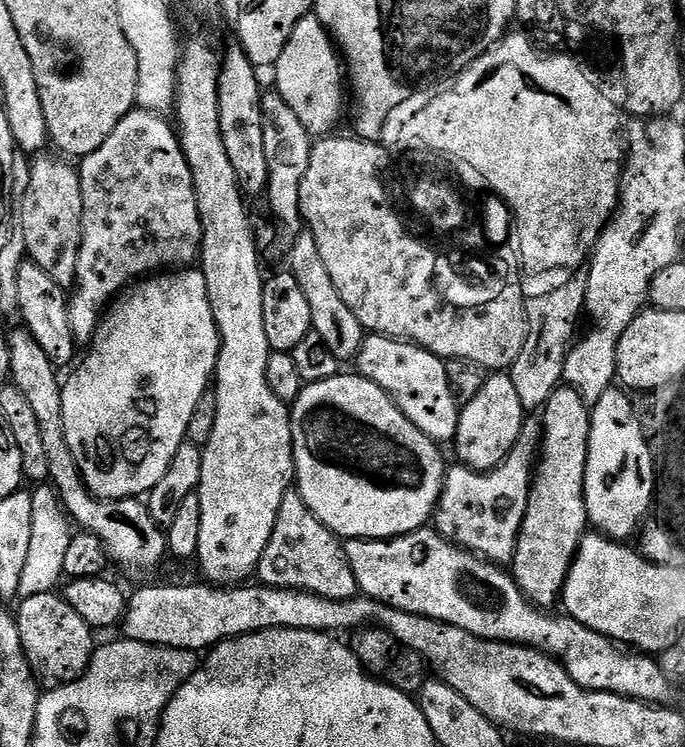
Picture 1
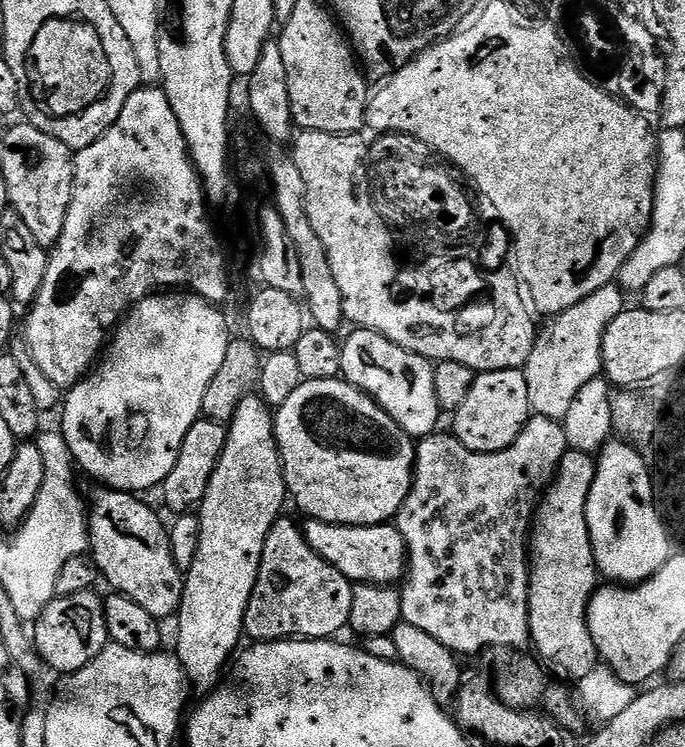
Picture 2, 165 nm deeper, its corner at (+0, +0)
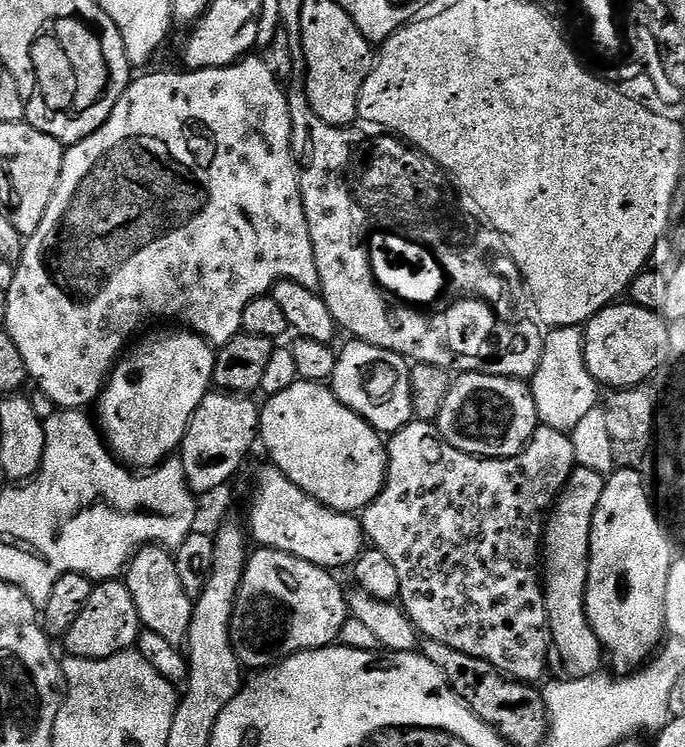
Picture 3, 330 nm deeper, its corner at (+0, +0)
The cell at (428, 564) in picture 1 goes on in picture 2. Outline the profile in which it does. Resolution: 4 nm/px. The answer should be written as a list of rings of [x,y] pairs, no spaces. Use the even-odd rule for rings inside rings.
[[[309,519],[302,531],[308,545],[326,562],[330,562],[347,580],[366,584],[395,585],[406,576],[408,545],[395,523],[387,524],[327,524]]]

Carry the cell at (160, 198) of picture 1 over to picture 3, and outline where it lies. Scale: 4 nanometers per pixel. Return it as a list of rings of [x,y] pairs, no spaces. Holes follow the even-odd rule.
[[[252,54],[226,68],[183,71],[137,75],[103,126],[65,151],[62,174],[58,178],[54,198],[50,198],[50,206],[38,230],[27,237],[23,256],[15,265],[14,282],[6,289],[8,305],[3,327],[10,338],[14,338],[14,346],[18,346],[22,362],[26,362],[31,383],[36,383],[56,403],[57,409],[84,410],[87,404],[95,405],[106,387],[108,377],[112,375],[112,369],[129,347],[127,336],[134,335],[151,320],[177,320],[180,323],[177,325],[196,333],[209,344],[219,346],[240,335],[246,306],[250,306],[250,302],[260,296],[269,295],[279,280],[293,280],[311,292],[316,292],[320,287],[310,226],[306,222],[306,210],[300,193],[300,173],[296,167],[296,156],[292,152],[288,94],[273,72],[271,63],[264,58],[259,60],[256,54]]]

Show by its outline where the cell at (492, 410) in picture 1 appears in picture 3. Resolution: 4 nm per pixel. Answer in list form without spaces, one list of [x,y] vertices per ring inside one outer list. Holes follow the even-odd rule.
[[[485,372],[457,375],[434,421],[440,439],[471,456],[485,460],[505,460],[520,453],[538,430],[535,399],[531,387],[511,376],[491,376]]]

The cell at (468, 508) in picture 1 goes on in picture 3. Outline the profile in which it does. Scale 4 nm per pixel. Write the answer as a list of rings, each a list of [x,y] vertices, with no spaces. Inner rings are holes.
[[[413,419],[411,424],[391,433],[386,444],[388,462],[384,483],[379,494],[363,508],[362,523],[365,537],[370,541],[371,547],[386,554],[386,558],[394,562],[400,583],[399,603],[411,623],[427,639],[437,640],[454,650],[462,650],[474,658],[490,662],[490,666],[503,672],[505,676],[511,676],[512,679],[521,682],[536,682],[540,675],[548,672],[548,651],[552,649],[552,635],[548,625],[548,608],[544,605],[542,587],[542,541],[546,517],[553,505],[557,503],[560,493],[565,491],[570,484],[568,475],[571,474],[574,464],[573,457],[570,455],[571,450],[571,439],[565,433],[545,426],[530,437],[527,446],[521,448],[519,454],[505,460],[485,460],[479,456],[466,454],[440,439],[437,429],[423,420]]]

